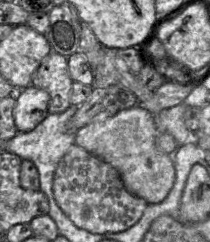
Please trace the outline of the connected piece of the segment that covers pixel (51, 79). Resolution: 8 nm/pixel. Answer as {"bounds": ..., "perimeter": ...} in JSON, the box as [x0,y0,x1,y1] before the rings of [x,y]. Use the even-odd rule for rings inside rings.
{"bounds":[31,51,72,114],"perimeter":[[[51,51],[40,63],[31,84],[48,92],[49,114],[64,112],[71,105],[72,81],[69,74],[67,57]]]}

